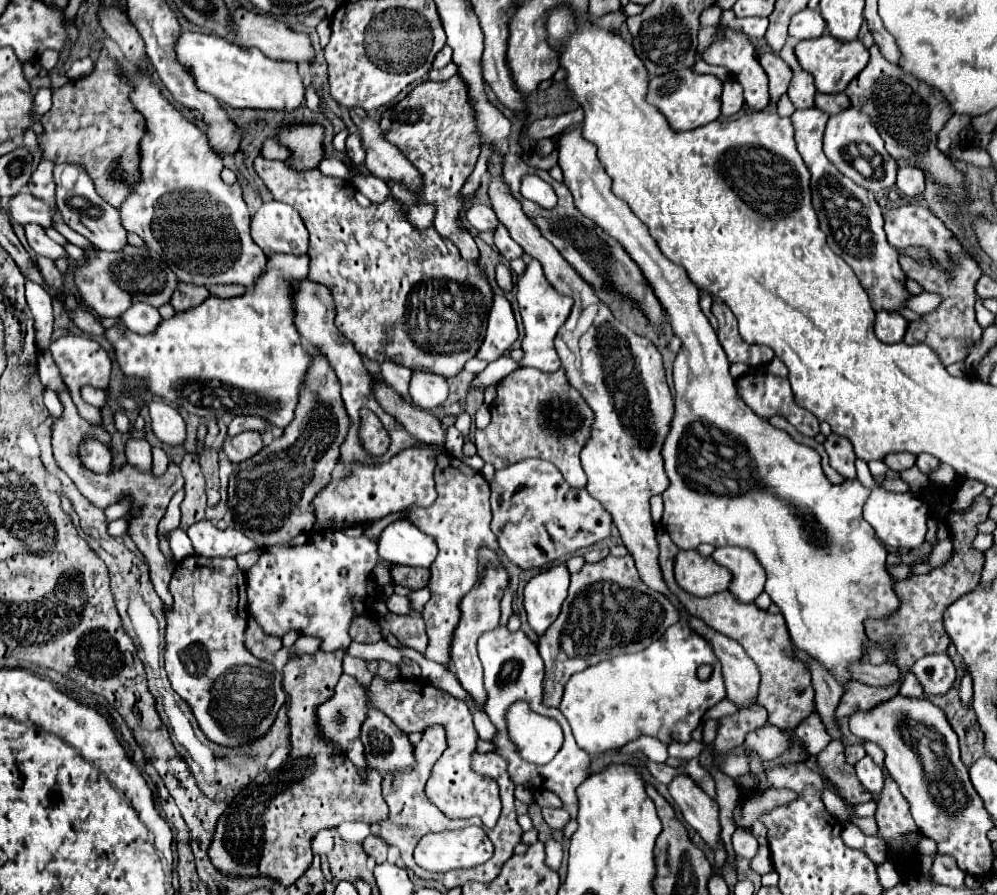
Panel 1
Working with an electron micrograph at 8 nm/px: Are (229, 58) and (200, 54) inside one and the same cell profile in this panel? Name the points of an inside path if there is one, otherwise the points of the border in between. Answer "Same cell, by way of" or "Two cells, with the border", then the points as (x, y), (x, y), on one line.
Same cell, by way of (215, 51)

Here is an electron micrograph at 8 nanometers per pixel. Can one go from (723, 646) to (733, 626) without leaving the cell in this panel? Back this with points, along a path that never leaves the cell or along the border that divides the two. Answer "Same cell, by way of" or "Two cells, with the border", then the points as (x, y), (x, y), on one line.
Two cells, with the border (694, 617), (698, 617), (712, 630), (715, 629), (716, 632), (726, 635), (734, 639), (739, 645), (742, 645), (747, 655), (757, 664), (757, 667)

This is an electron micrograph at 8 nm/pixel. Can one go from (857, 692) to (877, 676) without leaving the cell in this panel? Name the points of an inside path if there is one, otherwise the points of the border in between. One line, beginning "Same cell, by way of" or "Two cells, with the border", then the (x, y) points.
Two cells, with the border (854, 680), (858, 680), (858, 682), (876, 688), (890, 688), (891, 685), (894, 685), (898, 683), (900, 680), (902, 680)

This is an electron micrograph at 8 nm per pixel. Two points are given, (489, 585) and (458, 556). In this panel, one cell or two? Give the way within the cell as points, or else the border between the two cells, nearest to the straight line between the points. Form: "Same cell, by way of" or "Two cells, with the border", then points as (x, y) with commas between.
Two cells, with the border (462, 614), (460, 604), (462, 604), (462, 600), (467, 596), (467, 593), (470, 593), (471, 589), (474, 589), (474, 586), (480, 581), (482, 565)

